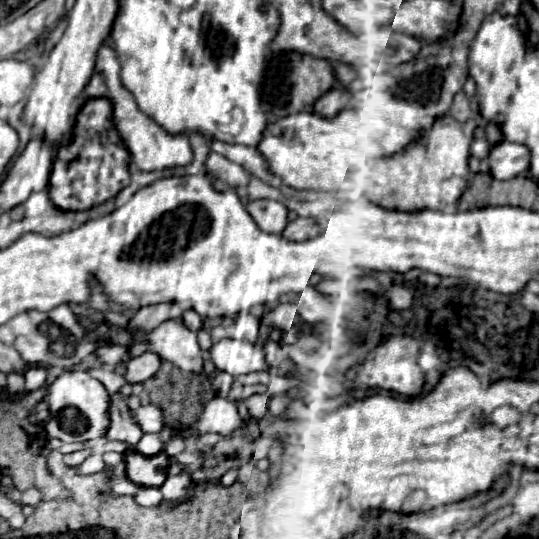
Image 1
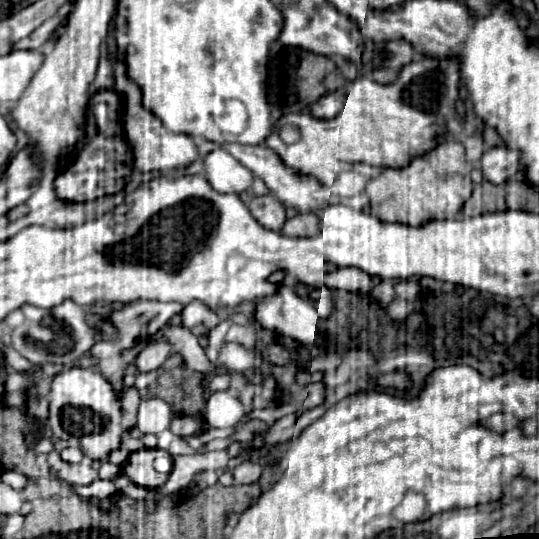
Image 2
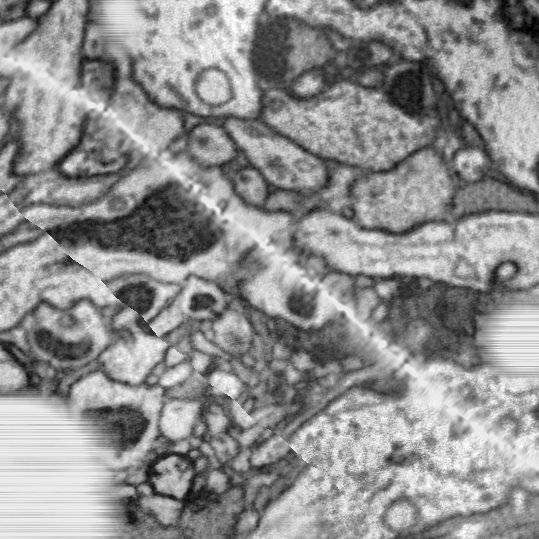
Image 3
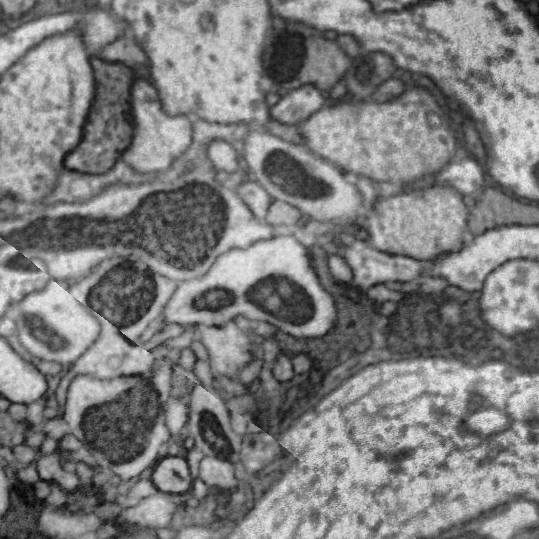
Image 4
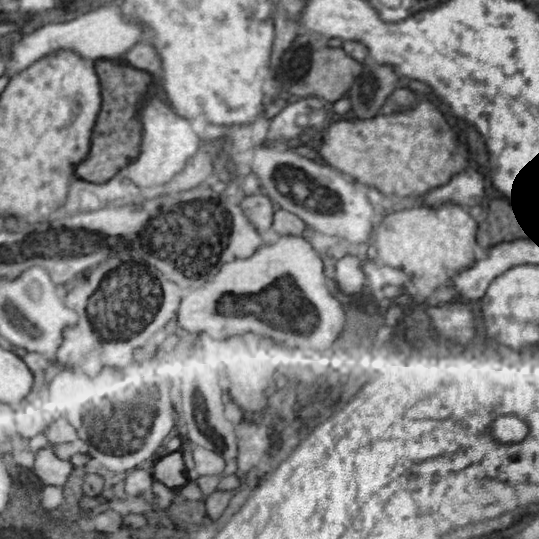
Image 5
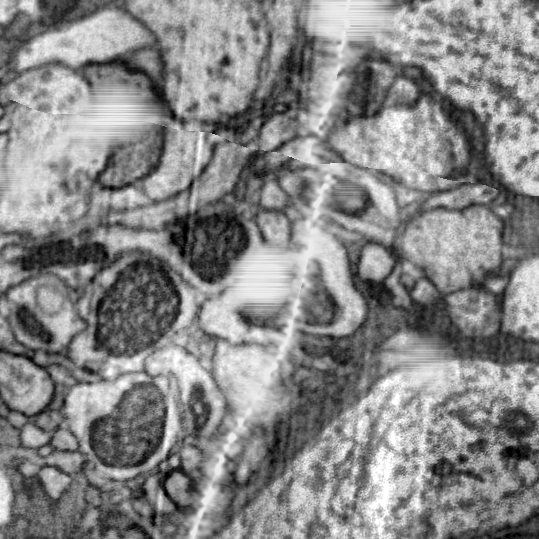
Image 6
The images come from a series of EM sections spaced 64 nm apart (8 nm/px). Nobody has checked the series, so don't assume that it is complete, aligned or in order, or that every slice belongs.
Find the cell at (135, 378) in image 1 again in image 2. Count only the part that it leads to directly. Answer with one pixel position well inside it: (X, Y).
(154, 355)

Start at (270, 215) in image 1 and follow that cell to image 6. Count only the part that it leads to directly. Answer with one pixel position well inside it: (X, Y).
(275, 225)

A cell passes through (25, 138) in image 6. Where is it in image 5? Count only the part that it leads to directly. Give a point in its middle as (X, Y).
(44, 126)

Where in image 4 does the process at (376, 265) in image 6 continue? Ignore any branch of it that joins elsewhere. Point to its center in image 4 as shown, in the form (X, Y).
(341, 272)

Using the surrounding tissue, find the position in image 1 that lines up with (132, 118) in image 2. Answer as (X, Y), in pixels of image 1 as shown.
(131, 123)

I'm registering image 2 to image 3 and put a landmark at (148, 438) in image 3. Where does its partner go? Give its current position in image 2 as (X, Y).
(127, 436)

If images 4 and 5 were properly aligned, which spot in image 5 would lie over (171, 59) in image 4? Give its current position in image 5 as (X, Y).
(176, 68)

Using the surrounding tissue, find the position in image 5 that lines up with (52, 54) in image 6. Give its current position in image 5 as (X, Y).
(60, 48)

